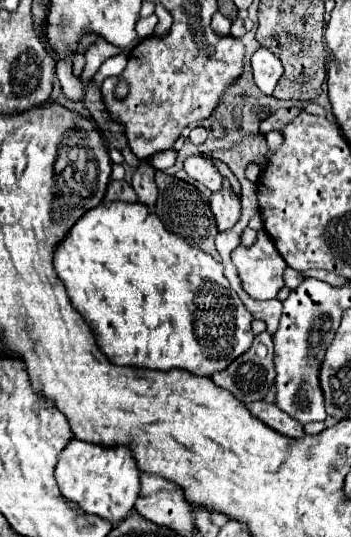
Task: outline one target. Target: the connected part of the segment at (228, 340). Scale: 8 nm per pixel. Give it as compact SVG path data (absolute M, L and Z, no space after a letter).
M109 201L109 203L101 203L93 209L89 209L69 229L69 233L65 235L65 241L55 247L53 263L55 263L59 277L63 279L65 287L67 287L67 291L69 291L69 297L73 299L73 305L79 307L79 311L85 315L85 319L89 319L89 323L93 323L93 331L97 331L97 343L101 343L101 349L105 351L105 355L111 363L149 367L149 369L161 369L161 371L169 371L169 369L179 367L179 369L187 369L195 375L211 375L213 371L223 371L233 359L237 359L237 355L245 353L253 343L253 333L251 333L253 315L245 309L245 305L241 303L237 293L233 293L227 277L223 275L223 265L217 263L211 255L205 255L201 249L191 247L185 239L169 233L163 227L161 219L155 213L151 213L147 205L141 205L139 201L137 203Z

